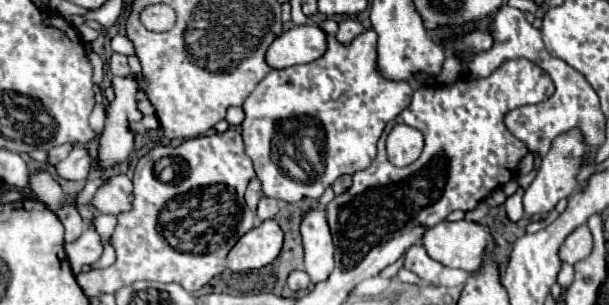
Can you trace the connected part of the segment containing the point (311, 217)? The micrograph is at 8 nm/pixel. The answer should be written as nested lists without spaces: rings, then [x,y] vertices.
[[[309,208],[301,218],[301,238],[305,248],[305,272],[317,284],[333,270],[333,238],[325,210]]]

